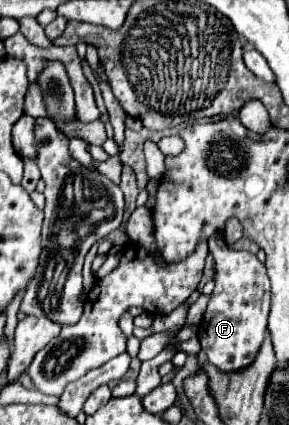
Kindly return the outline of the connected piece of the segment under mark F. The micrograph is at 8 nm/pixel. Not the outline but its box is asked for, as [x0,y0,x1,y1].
[198,238,270,372]

